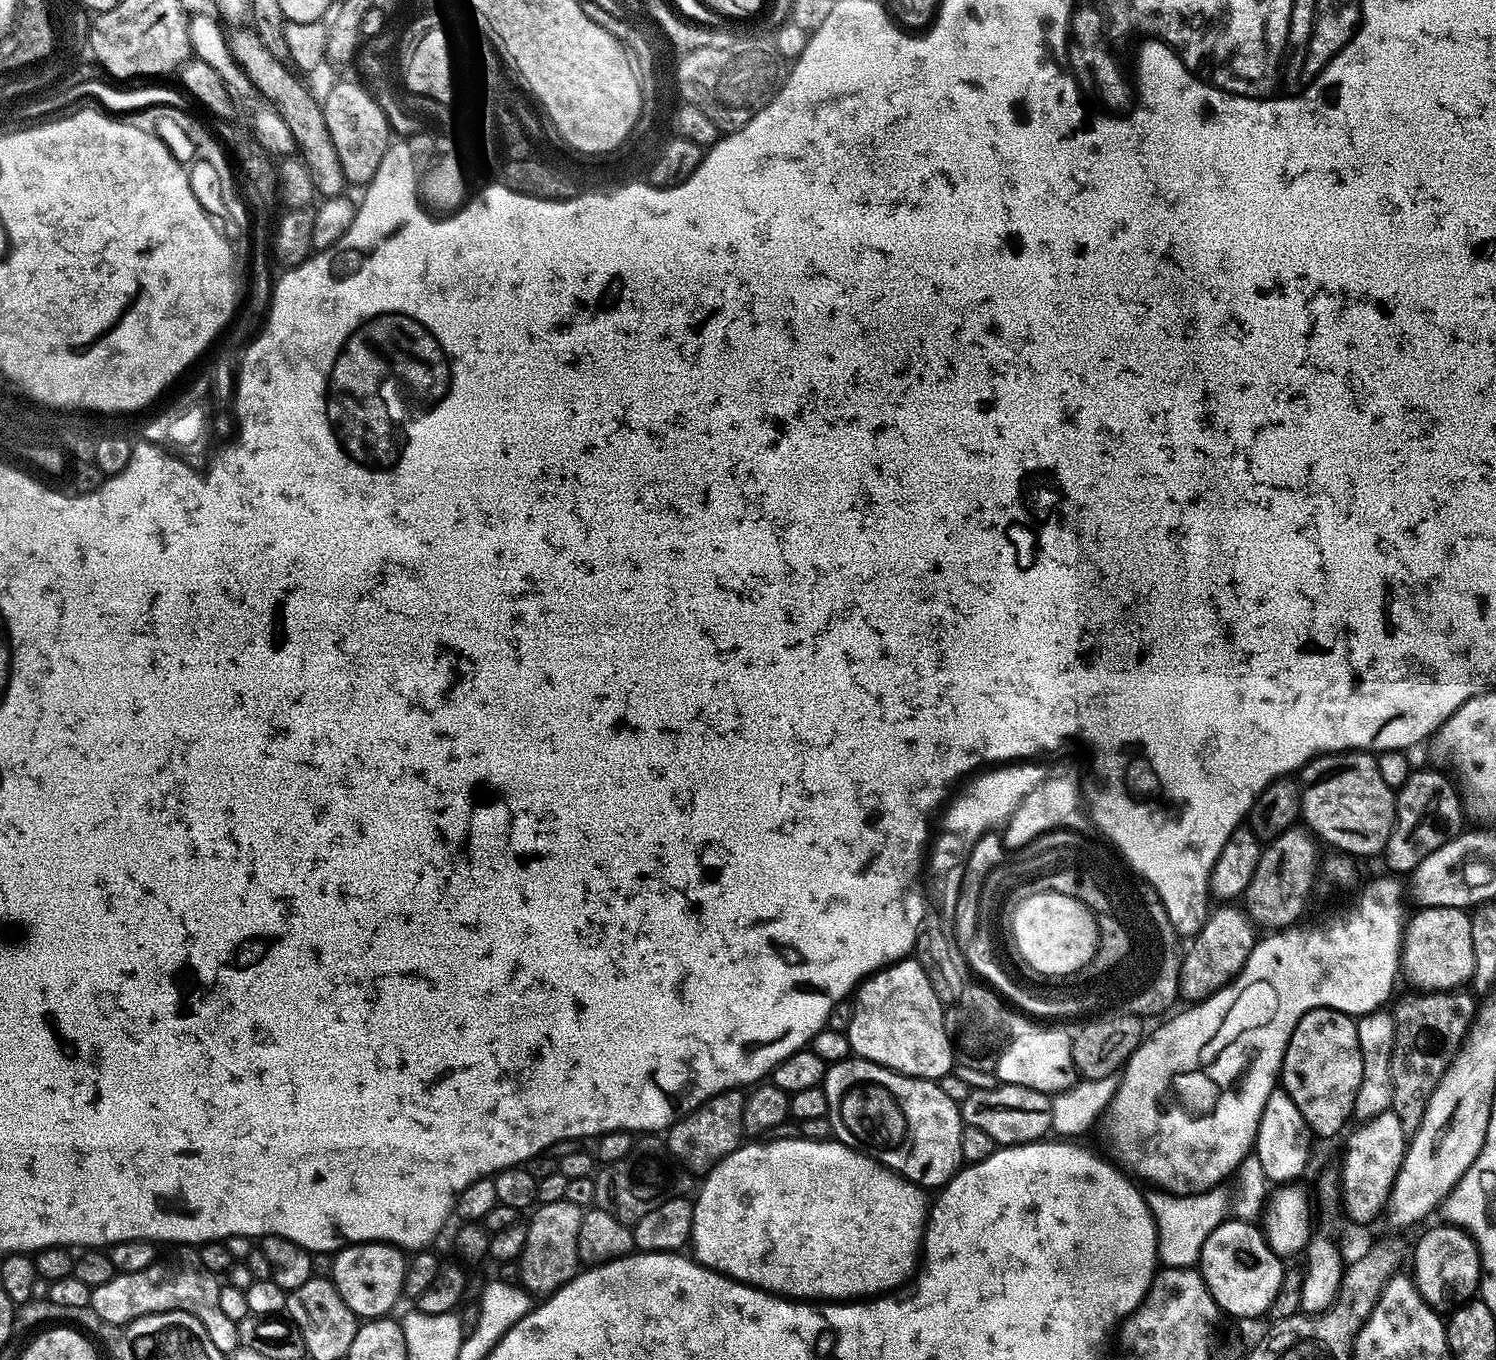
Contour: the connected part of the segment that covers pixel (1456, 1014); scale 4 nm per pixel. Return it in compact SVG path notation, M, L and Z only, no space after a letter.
M1412 990L1409 996L1395 1001L1396 1033L1392 1051L1390 1111L1398 1114L1398 1122L1402 1122L1402 1130L1406 1134L1418 1130L1430 1094L1434 1094L1442 1074L1446 1074L1446 1070L1452 1065L1456 1052L1461 1048L1464 1037L1468 1035L1468 1029L1478 1011L1477 1001L1472 999L1473 993L1468 990Z

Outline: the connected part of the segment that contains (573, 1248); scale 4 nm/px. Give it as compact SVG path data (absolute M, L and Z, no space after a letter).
M562 1199L558 1202L540 1204L532 1214L532 1220L527 1221L526 1246L518 1261L520 1284L524 1291L533 1297L547 1298L557 1292L563 1284L569 1284L581 1267L578 1254L578 1226L582 1226L584 1212L578 1206L574 1206L574 1202Z

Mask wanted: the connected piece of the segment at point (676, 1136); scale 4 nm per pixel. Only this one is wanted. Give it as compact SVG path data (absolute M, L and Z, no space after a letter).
M740 1090L712 1096L705 1104L676 1121L666 1132L666 1147L677 1161L683 1162L693 1173L704 1174L713 1164L724 1160L745 1139L743 1108L745 1093Z

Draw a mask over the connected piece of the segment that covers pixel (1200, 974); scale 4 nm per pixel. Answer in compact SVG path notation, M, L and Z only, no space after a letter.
M1232 902L1213 907L1209 911L1206 922L1191 937L1189 946L1183 953L1180 972L1179 995L1188 1002L1199 1002L1212 996L1220 988L1225 988L1250 958L1258 939L1257 925L1243 907L1235 908Z

